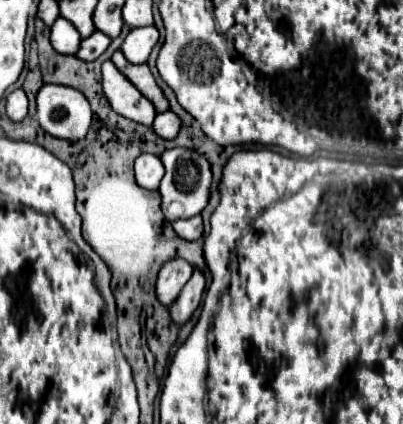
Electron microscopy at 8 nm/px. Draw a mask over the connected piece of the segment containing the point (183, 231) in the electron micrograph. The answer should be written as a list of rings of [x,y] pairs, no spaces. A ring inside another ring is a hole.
[[[194,215],[190,219],[178,219],[172,223],[174,231],[186,239],[186,241],[196,241],[204,235],[204,225],[202,225],[202,217],[200,215]]]

